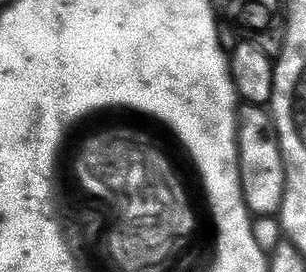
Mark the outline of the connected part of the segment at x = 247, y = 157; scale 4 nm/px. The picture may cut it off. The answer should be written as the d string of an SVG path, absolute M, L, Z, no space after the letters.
M251 105L239 108L236 117L236 144L240 158L242 193L248 210L253 216L279 216L284 206L286 169L284 168L284 154L280 148L280 138L276 132L276 123L265 108Z

